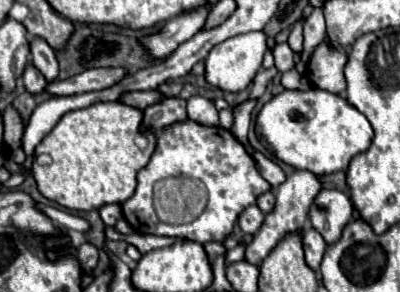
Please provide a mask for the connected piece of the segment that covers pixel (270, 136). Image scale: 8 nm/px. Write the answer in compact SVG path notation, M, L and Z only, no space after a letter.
M310 88L310 90L284 90L262 106L256 118L256 132L266 138L274 156L294 166L296 170L308 170L316 176L346 170L350 160L366 152L374 130L366 116L350 106L344 98Z

